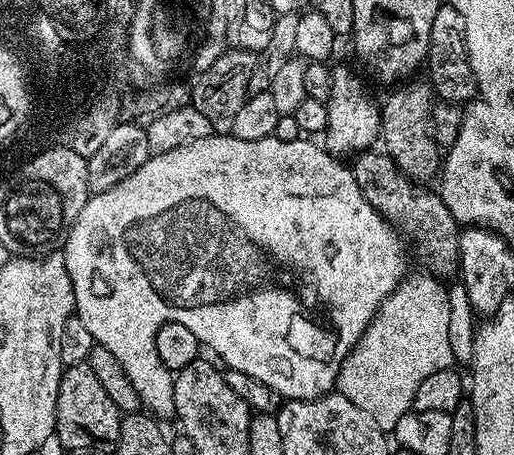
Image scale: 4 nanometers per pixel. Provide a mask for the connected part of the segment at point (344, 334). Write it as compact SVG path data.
M212 133L205 140L181 144L181 148L173 148L173 152L152 154L145 164L141 164L141 168L137 168L137 172L133 172L133 176L121 180L121 184L115 184L105 192L92 194L85 208L81 208L81 216L77 216L61 251L69 280L73 280L75 314L81 324L89 328L95 344L109 348L109 352L117 356L121 368L125 368L129 380L133 380L139 405L144 411L159 410L160 419L170 419L175 413L175 380L172 371L161 364L161 356L157 356L157 332L166 322L185 324L185 328L189 328L189 332L193 332L193 336L197 336L206 349L208 346L211 350L219 350L218 361L227 370L240 370L245 372L245 376L253 376L253 380L261 380L261 384L269 384L269 388L278 392L280 399L319 398L336 389L339 369L347 359L348 352L358 344L379 305L399 287L408 273L409 250L394 225L377 213L369 200L365 200L361 188L357 188L354 169L350 165L342 166L339 163L342 161L336 155L315 142L318 141L304 140L302 137L290 142L274 136L261 140L241 140L232 133Z

